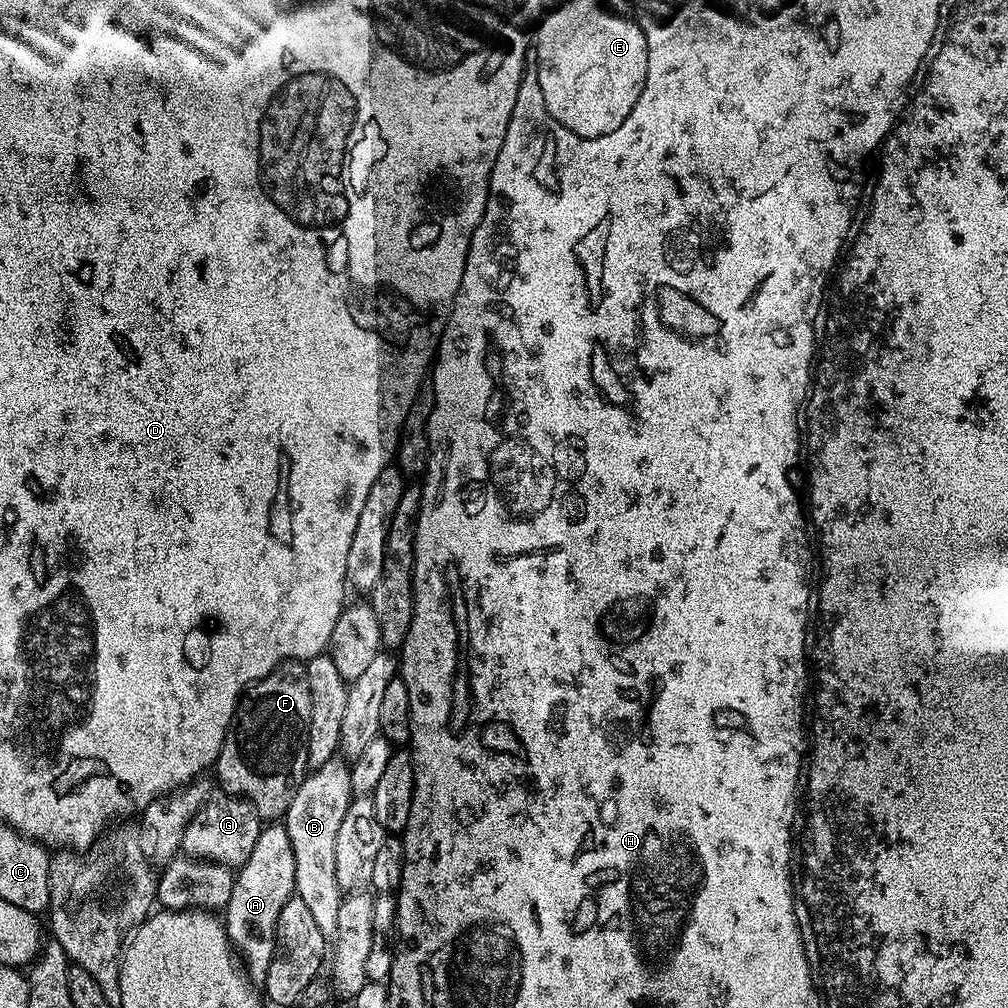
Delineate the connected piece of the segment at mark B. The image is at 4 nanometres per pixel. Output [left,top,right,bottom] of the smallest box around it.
[282,758,353,938]

